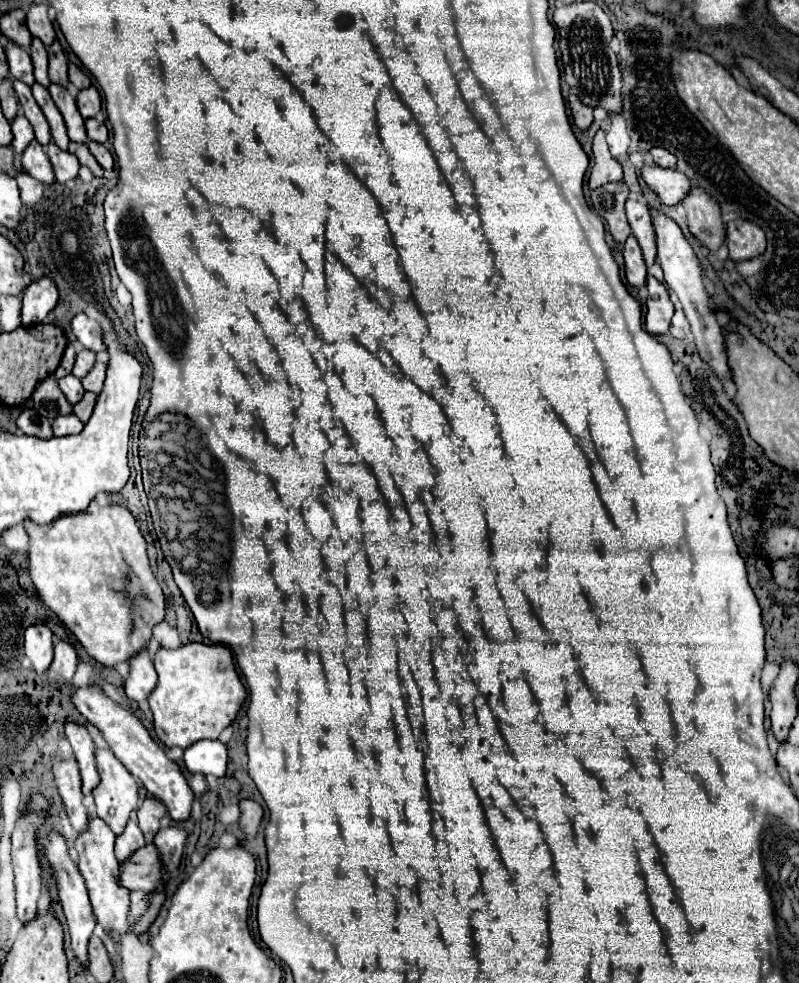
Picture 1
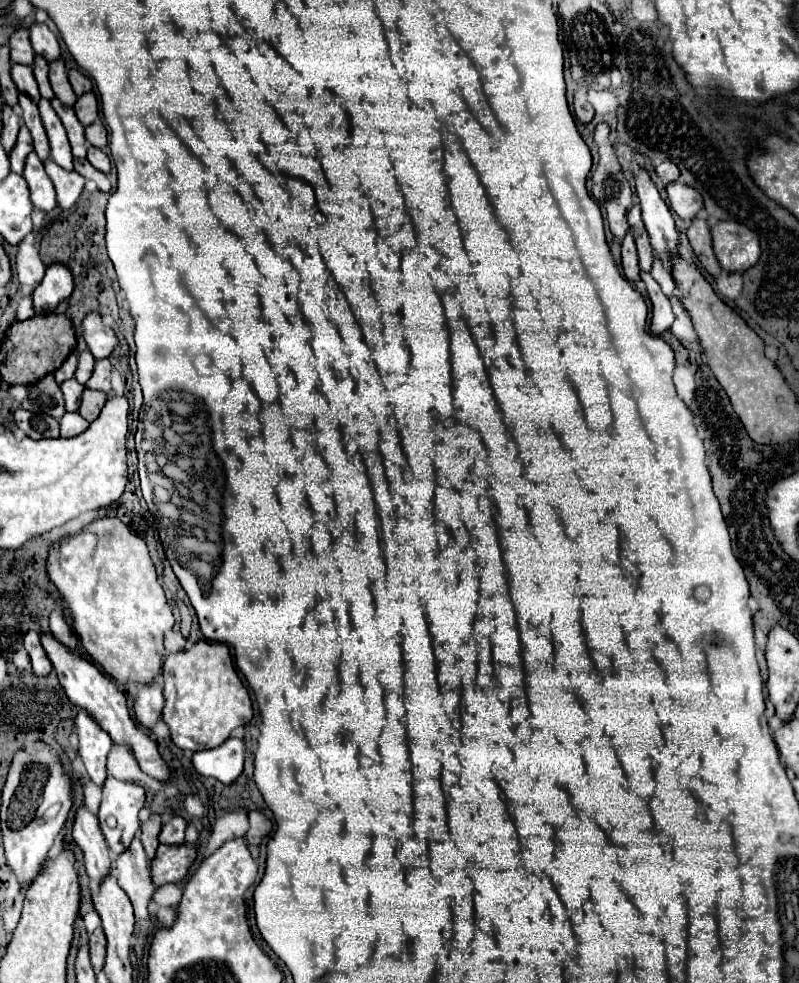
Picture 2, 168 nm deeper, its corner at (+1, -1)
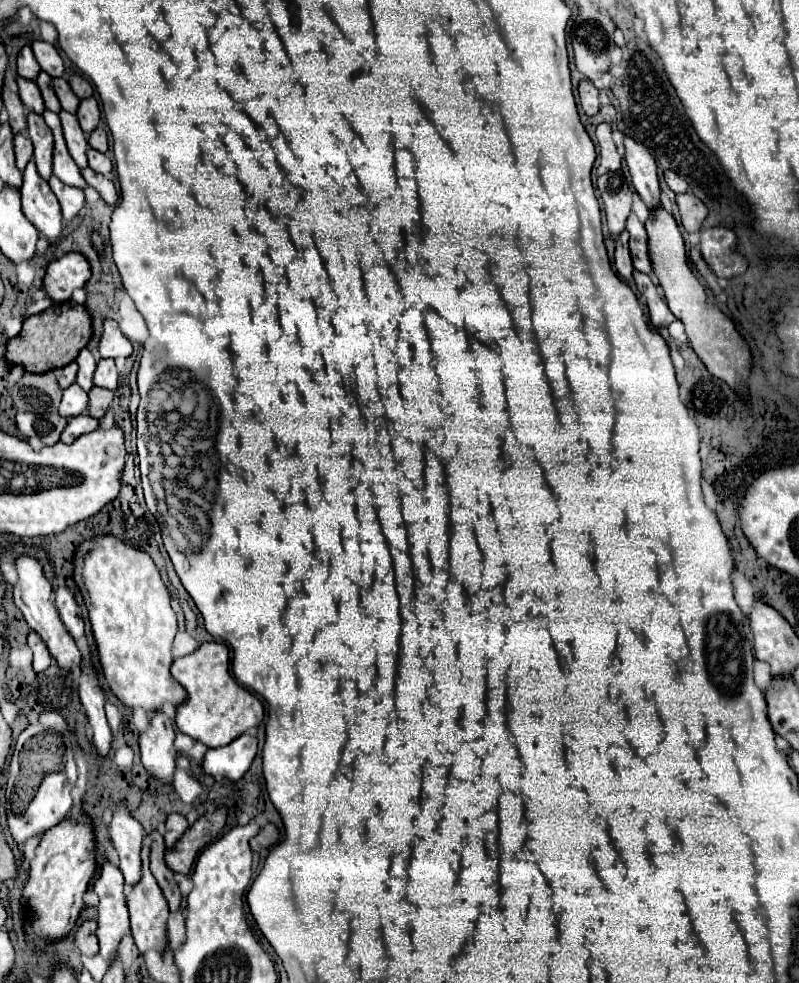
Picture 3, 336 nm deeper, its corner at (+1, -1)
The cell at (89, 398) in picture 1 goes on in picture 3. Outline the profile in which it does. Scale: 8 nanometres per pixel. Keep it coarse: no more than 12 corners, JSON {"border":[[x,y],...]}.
{"border":[[93,386],[89,414],[101,420],[111,406],[113,392]]}

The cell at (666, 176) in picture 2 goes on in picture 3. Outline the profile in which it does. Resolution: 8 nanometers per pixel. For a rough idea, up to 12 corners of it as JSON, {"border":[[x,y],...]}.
{"border":[[667,170],[665,180],[675,194],[687,192],[687,182]]}

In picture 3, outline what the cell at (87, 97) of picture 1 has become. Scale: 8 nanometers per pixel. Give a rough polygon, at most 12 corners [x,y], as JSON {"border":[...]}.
{"border":[[81,100],[77,118],[91,134],[101,122],[97,100]]}

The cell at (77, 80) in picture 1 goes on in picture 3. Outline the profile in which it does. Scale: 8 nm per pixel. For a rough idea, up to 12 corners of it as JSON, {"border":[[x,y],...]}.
{"border":[[73,74],[71,90],[79,100],[93,96],[93,88],[85,78]]}

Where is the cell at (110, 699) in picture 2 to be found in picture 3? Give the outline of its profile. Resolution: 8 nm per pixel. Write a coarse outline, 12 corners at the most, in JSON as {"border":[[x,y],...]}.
{"border":[[21,554],[13,598],[61,668],[81,664],[43,564]]}

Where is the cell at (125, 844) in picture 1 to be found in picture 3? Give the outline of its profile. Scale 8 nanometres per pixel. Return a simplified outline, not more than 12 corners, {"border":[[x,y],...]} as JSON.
{"border":[[141,850],[142,876],[129,892],[131,934],[141,954],[167,948],[167,900]]}

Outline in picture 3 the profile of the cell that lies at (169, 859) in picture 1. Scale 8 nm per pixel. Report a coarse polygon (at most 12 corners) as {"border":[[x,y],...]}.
{"border":[[183,814],[167,818],[165,844],[173,848],[175,842],[189,828]]}

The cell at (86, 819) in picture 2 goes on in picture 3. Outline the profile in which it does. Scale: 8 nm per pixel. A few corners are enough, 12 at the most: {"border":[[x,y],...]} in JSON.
{"border":[[107,862],[93,890],[99,954],[109,962],[130,929],[119,868]]}

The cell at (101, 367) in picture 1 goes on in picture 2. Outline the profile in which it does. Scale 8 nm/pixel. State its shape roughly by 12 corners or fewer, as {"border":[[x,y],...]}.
{"border":[[109,360],[95,364],[85,388],[111,392]]}

